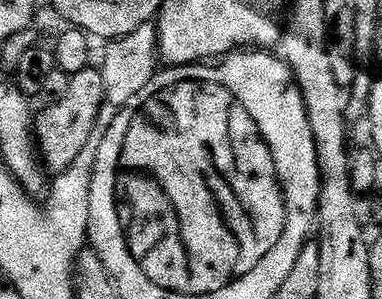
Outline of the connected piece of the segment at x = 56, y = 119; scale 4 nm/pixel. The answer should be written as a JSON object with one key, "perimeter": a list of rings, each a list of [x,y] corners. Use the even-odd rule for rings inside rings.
{"perimeter":[[[88,68],[71,75],[69,92],[52,101],[51,107],[36,117],[35,141],[48,171],[65,171],[73,164],[73,160],[77,160],[77,156],[81,156],[81,148],[85,148],[89,132],[93,132],[93,124],[97,124],[97,112],[101,112],[104,101],[102,72],[99,68]]]}

